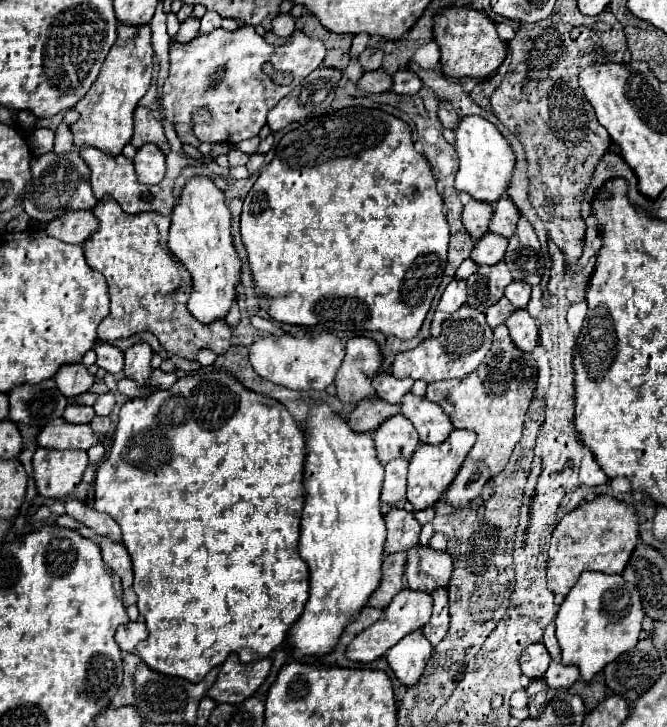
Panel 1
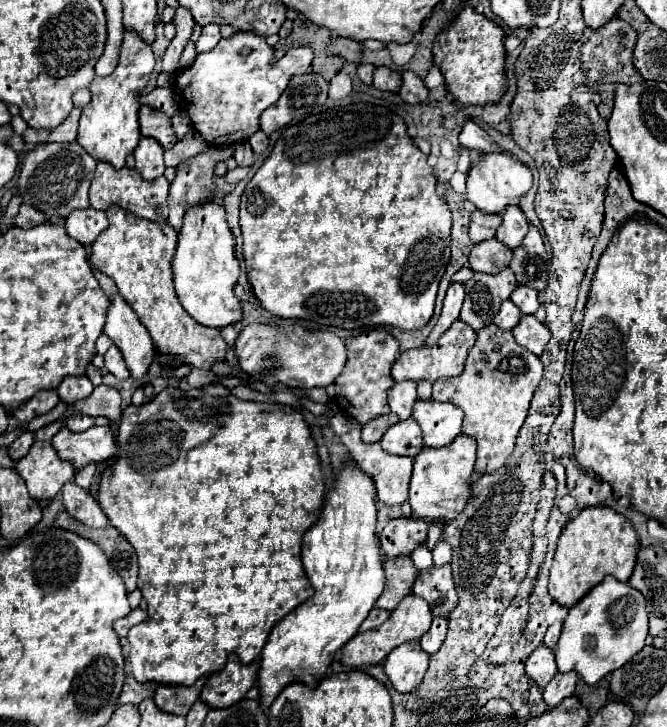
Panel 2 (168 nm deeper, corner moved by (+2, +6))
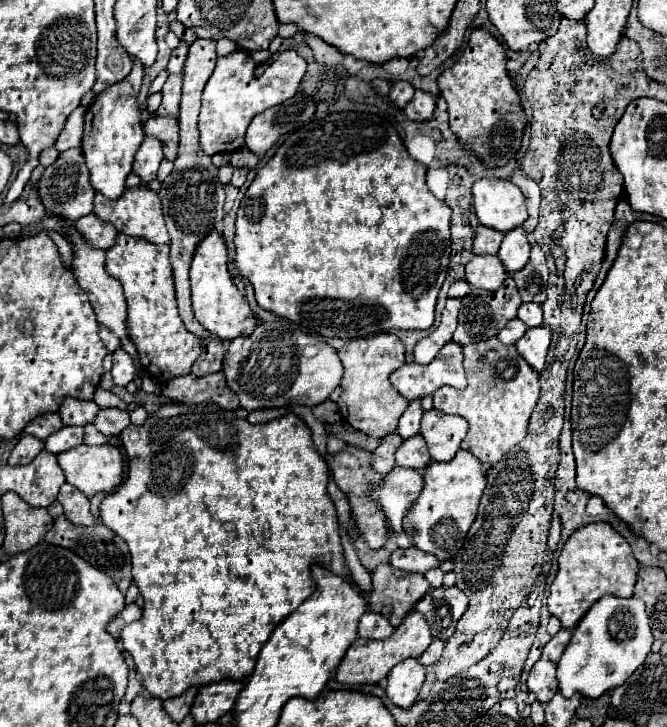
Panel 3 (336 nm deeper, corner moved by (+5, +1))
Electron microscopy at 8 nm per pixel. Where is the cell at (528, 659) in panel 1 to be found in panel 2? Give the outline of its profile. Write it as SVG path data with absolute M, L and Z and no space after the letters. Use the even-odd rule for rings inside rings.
M540 644L526 660L526 674L528 678L532 678L540 688L546 686L552 676L558 672L556 668L556 660L554 660L554 652L548 650L544 644Z

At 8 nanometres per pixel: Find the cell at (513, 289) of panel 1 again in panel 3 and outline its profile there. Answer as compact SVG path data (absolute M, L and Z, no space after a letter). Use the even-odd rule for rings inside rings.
M523 303L519 307L519 315L517 315L527 327L541 327L543 325L543 311L541 305L537 303Z

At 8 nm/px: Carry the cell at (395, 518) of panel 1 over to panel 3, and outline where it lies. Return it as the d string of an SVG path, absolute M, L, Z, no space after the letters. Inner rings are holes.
M417 547L411 549L395 549L391 555L391 565L403 571L413 571L413 573L427 573L429 569L437 569L441 563L433 555L419 551Z

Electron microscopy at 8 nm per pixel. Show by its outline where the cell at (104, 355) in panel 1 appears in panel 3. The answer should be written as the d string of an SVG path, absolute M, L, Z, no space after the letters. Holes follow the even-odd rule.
M121 347L113 353L113 369L111 369L111 375L113 375L113 381L115 385L119 387L125 387L127 383L131 383L135 377L137 377L139 369L135 367L131 355L127 355Z

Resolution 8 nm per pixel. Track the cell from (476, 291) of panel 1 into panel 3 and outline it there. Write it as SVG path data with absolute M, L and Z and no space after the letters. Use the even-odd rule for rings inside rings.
M507 277L503 287L499 287L497 291L475 291L475 293L463 297L461 303L463 303L463 307L461 307L461 315L459 315L459 327L453 335L453 341L459 345L469 345L469 343L477 343L481 339L495 337L511 319L517 317L517 309L523 301L515 287L515 281L511 277Z

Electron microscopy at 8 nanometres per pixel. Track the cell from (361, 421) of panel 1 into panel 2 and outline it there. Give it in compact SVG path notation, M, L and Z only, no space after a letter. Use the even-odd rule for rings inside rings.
M392 412L378 416L376 420L372 418L370 422L366 422L362 426L362 440L364 442L378 442L384 436L384 430L388 430L388 426L392 426L392 422L398 422L396 414L392 414Z

